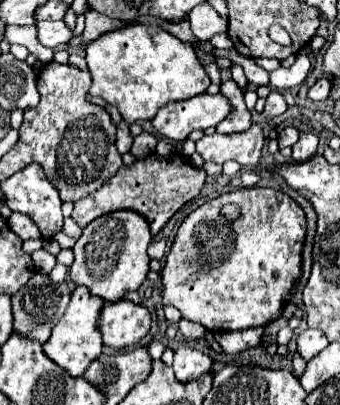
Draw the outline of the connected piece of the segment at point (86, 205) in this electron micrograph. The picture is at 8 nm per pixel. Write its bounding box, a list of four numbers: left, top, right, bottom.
[72,155,206,235]

